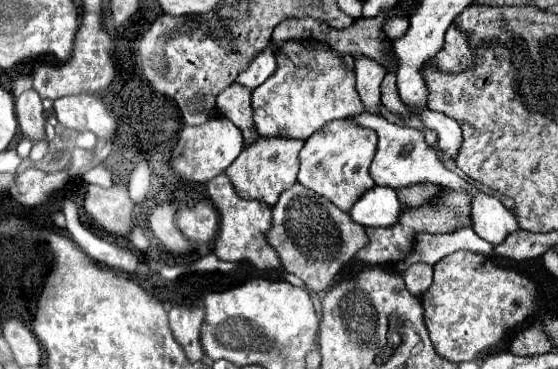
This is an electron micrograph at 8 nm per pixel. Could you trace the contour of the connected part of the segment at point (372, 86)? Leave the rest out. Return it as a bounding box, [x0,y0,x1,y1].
[355,56,385,114]

